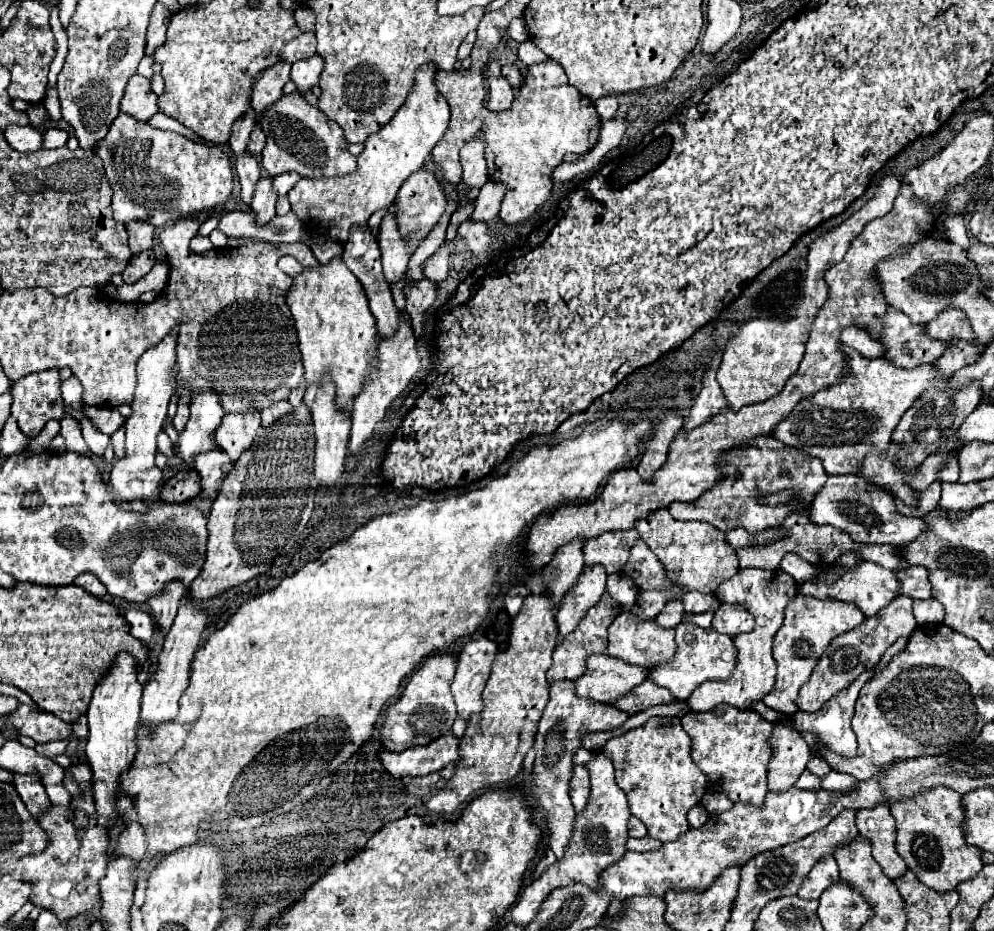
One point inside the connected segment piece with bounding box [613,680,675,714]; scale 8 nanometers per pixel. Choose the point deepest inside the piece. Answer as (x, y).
(647, 694)

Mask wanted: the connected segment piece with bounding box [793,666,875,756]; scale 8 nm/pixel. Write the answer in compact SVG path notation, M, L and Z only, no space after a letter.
M875 666L863 670L857 680L853 680L851 686L847 686L845 690L841 690L837 696L833 696L825 708L821 708L819 712L813 712L813 714L807 714L807 712L797 712L793 716L793 726L803 730L803 732L811 732L817 736L817 742L821 742L825 748L829 748L831 752L837 752L841 756L853 756L853 752L857 752L857 738L855 738L855 732L851 730L851 718L853 718L853 708L855 708L855 700L859 696L859 690L863 688L863 684L873 676L873 670Z

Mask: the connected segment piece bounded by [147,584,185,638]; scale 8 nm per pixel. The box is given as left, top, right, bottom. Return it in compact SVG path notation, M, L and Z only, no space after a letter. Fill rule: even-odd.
M171 584L169 588L165 588L165 594L159 594L155 598L147 600L147 606L153 612L153 618L155 618L157 628L159 628L163 638L167 636L167 632L175 620L183 592L185 592L185 588L181 588L181 584Z

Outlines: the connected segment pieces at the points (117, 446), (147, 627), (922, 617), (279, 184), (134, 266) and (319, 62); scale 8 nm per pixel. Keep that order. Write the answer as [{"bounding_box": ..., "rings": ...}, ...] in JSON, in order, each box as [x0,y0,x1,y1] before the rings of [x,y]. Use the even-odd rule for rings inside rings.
[{"bounding_box":[111,428,125,458],"rings":[[[119,428],[119,430],[111,436],[111,442],[113,442],[115,456],[117,456],[117,458],[123,458],[123,456],[125,456],[125,432],[123,432],[123,428]]]},{"bounding_box":[119,608,155,640],"rings":[[[137,608],[119,610],[119,612],[125,618],[125,622],[129,624],[131,636],[135,636],[137,640],[153,640],[153,636],[155,636],[155,624],[153,624],[153,620],[151,620],[151,616],[147,612],[137,610]]]},{"bounding_box":[913,600,943,624],"rings":[[[915,600],[913,602],[913,614],[917,624],[931,624],[931,622],[943,622],[943,608],[937,600]]]},{"bounding_box":[273,172,301,196],"rings":[[[285,172],[285,174],[279,174],[277,178],[273,178],[273,188],[279,196],[285,196],[299,180],[301,176],[297,172]]]},{"bounding_box":[123,250,155,284],"rings":[[[145,250],[145,252],[139,252],[139,254],[133,254],[131,260],[127,262],[127,268],[123,272],[123,280],[125,284],[133,284],[137,282],[139,278],[143,278],[155,264],[155,256],[151,250]]]},{"bounding_box":[291,52,323,94],"rings":[[[315,52],[311,58],[297,60],[291,68],[291,80],[297,84],[297,90],[303,94],[311,90],[319,82],[319,74],[323,70],[323,58]]]}]

